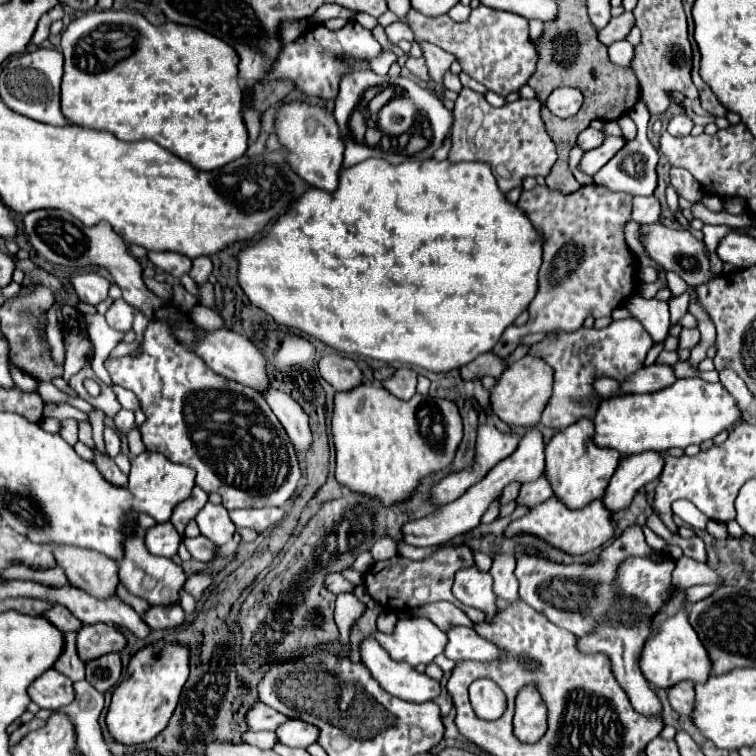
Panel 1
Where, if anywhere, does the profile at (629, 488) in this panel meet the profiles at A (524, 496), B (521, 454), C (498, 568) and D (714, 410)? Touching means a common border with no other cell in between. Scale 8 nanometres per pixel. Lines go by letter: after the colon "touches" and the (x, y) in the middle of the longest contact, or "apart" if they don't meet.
A: apart
B: apart
C: apart
D: touches (642, 451)

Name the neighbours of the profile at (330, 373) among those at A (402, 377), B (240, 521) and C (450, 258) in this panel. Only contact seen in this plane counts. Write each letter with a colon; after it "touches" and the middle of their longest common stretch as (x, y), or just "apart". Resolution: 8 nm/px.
A: apart
B: apart
C: touches (343, 354)

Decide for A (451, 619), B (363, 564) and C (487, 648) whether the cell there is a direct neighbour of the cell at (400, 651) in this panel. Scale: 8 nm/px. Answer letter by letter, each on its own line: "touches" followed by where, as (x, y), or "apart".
A: touches (436, 624)
B: apart
C: touches (446, 642)

